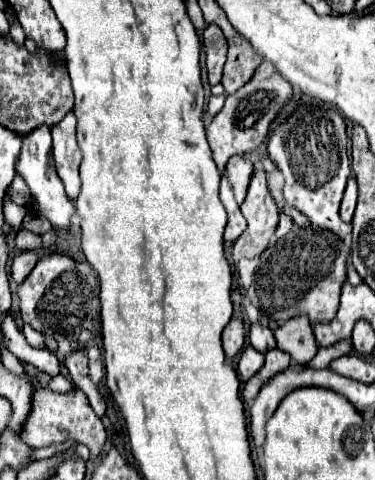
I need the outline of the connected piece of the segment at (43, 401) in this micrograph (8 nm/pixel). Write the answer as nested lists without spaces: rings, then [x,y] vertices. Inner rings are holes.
[[[50,388],[36,390],[32,396],[32,412],[24,424],[24,442],[32,448],[46,448],[52,444],[62,444],[68,440],[76,440],[90,448],[92,456],[98,456],[106,444],[106,428],[102,420],[94,414],[88,398],[80,390],[70,390],[66,394],[52,392]]]

